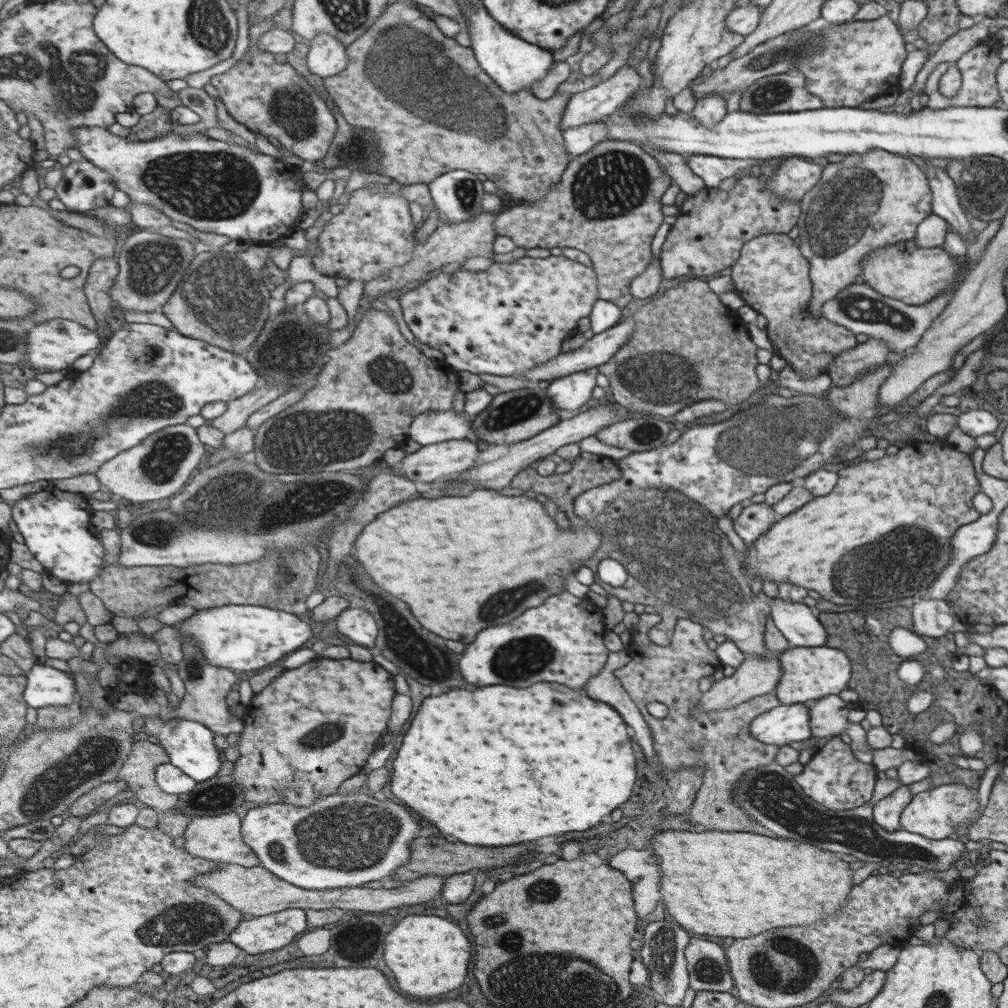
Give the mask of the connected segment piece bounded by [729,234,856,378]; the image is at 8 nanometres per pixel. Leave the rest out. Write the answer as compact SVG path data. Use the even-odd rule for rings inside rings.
M787 234L762 235L749 240L742 248L738 260L730 268L729 276L736 294L748 308L767 320L767 336L773 346L773 354L785 359L796 373L806 378L824 373L835 355L856 345L855 334L847 327L811 314L809 299L813 298L813 284L809 275L810 264L802 257L797 244Z

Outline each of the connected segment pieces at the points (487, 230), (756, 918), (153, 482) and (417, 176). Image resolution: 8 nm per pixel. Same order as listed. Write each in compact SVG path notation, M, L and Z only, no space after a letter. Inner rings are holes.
M481 210L481 213L475 219L454 222L453 224L440 220L433 233L415 247L410 262L407 262L398 270L394 269L390 274L384 275L382 278L366 282L364 294L368 296L368 300L381 300L387 294L393 294L397 290L406 290L404 286L407 286L407 282L417 282L420 275L427 274L431 270L437 270L444 264L459 262L462 265L467 257L474 256L492 258L494 252L491 250L491 241L495 236L493 221L497 216L496 213L497 211L485 213L485 211Z
M663 831L657 833L651 841L653 854L659 856L661 860L661 900L665 902L669 914L677 920L677 924L688 933L720 936L721 938L749 938L759 935L761 930L771 930L771 928L781 928L781 926L807 926L823 920L830 914L836 914L848 894L852 892L851 884L852 870L849 869L847 862L839 859L836 853L807 843L797 842L796 840L779 840L779 838L767 838L770 836L758 835L750 832L687 832L687 831Z
M185 424L169 426L155 432L139 446L125 450L109 460L97 472L104 488L113 497L127 499L131 503L145 504L153 500L169 499L188 484L196 470L202 467L207 445L199 440L197 427Z
M395 1L384 14L381 15L378 22L374 24L361 38L356 42L350 44L348 67L343 72L335 76L327 77L325 81L325 88L333 97L333 102L337 104L343 118L347 124L351 126L363 128L367 126L376 138L378 138L378 150L381 150L381 174L385 177L390 177L401 185L413 185L424 183L427 185L437 176L446 174L447 172L455 170L465 170L473 175L482 174L487 177L487 180L495 183L497 189L501 189L503 193L507 193L509 197L511 194L521 194L521 196L537 196L539 201L547 196L547 193L559 184L562 180L562 174L566 171L567 164L570 163L569 153L564 147L564 140L562 139L559 118L562 117L564 111L565 100L561 102L555 100L555 120L551 120L551 104L545 104L543 100L533 96L531 91L518 90L517 92L505 92L498 87L498 84L491 80L491 77L479 66L478 61L474 56L474 52L470 47L461 46L457 44L455 39L445 36L441 30L435 26L435 20L429 18L419 7L414 4L407 4Z

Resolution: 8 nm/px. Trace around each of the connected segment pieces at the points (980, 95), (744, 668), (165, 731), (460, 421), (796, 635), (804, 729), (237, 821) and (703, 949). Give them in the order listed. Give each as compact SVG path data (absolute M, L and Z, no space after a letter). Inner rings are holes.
M993 36L983 39L980 44L973 47L969 54L962 55L955 61L955 66L961 76L961 85L953 97L944 97L937 90L939 77L946 70L946 62L938 63L937 66L926 76L923 94L928 96L926 107L930 109L942 109L947 107L991 107L995 100L999 100L996 87L996 68L1003 64L1003 52L999 52L1002 45Z
M743 653L743 663L737 666L735 672L729 677L714 682L710 689L703 693L703 700L698 704L699 708L695 708L695 715L697 713L731 709L750 698L774 693L775 684L778 684L779 678L781 678L781 666L778 659L771 658L771 660L767 660L765 657L755 659L749 657L747 653Z
M175 715L168 720L149 717L145 720L144 730L149 736L156 736L168 752L170 762L191 775L196 782L210 780L219 774L223 763L221 763L221 754L219 754L220 749L215 746L216 733L207 728L206 724Z
M426 410L413 417L406 438L421 446L447 440L465 439L470 429L470 416L451 410Z
M769 598L769 619L777 627L777 630L786 638L790 647L817 647L825 643L825 631L817 621L816 612L802 602L785 602L780 598Z
M803 703L779 704L759 714L749 724L750 735L763 744L786 746L809 738L807 708Z
M222 814L191 820L185 834L185 849L195 856L214 860L220 864L239 864L246 867L261 865L260 858L244 841L242 835L242 814Z
M690 937L684 948L688 987L697 991L727 992L732 987L724 950L719 944Z

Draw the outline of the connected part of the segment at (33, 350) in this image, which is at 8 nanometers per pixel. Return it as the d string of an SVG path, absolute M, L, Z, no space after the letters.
M55 319L49 322L42 322L37 325L30 325L30 331L25 338L28 344L28 353L25 362L33 368L44 368L45 371L60 371L71 369L71 364L77 362L81 356L96 354L108 342L105 333L99 334L95 329L79 321Z

